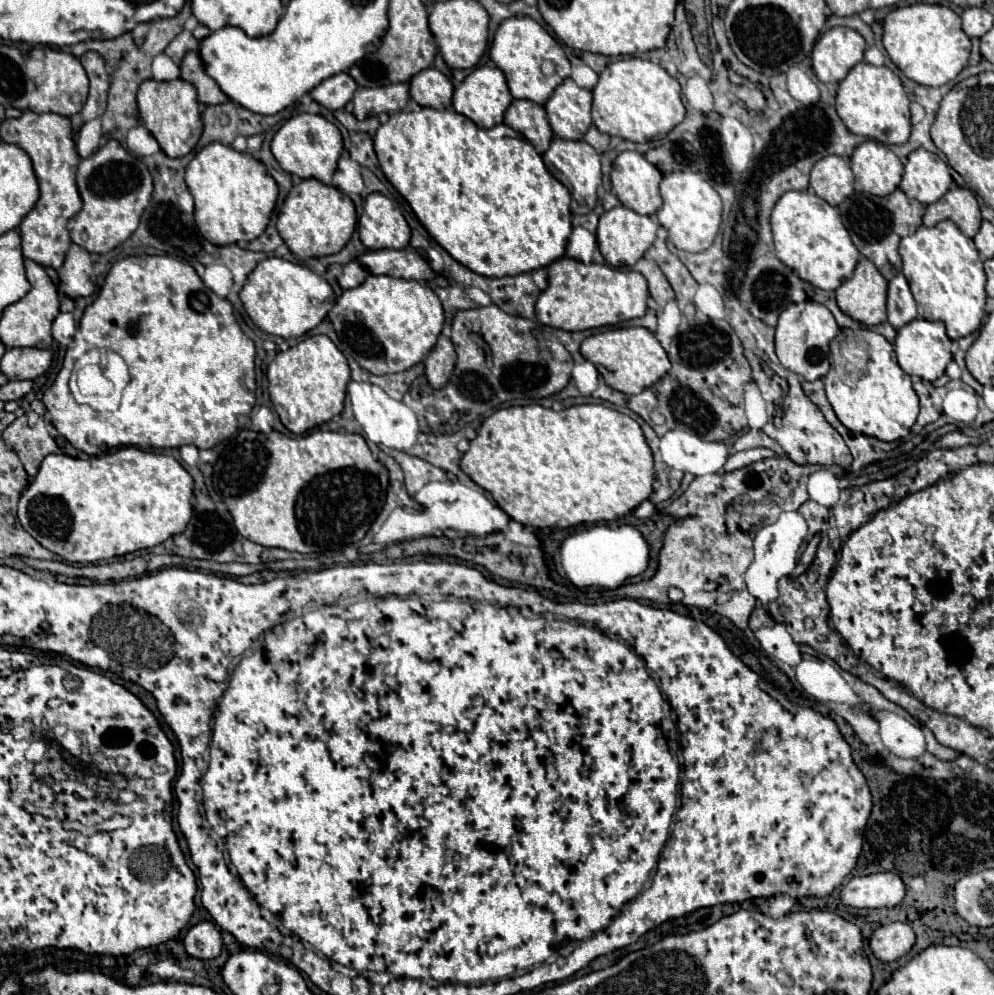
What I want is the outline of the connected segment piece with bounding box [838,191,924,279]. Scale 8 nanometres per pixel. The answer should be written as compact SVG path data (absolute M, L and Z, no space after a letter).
M858 191L844 203L840 203L838 209L842 215L842 223L848 229L852 243L858 247L858 251L876 265L876 269L882 273L884 279L892 279L894 275L898 275L902 269L898 243L902 235L910 235L922 225L924 205L918 203L916 199L912 199L910 203L910 199L902 191L894 191L892 195L886 197L876 197L872 193Z

